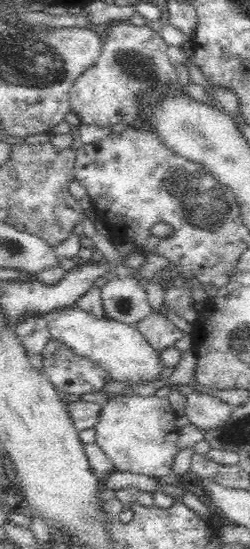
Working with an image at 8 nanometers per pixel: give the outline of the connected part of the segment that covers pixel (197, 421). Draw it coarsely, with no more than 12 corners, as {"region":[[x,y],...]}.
{"region":[[184,390],[184,421],[199,430],[223,425],[234,407],[218,397]]}

